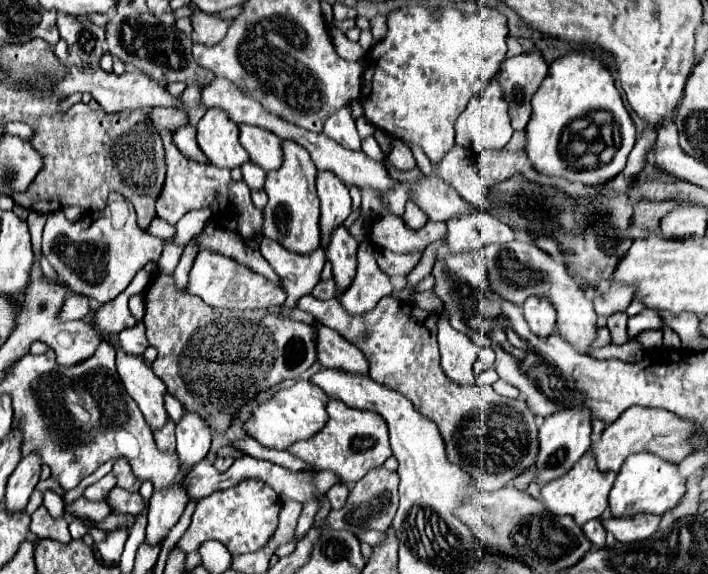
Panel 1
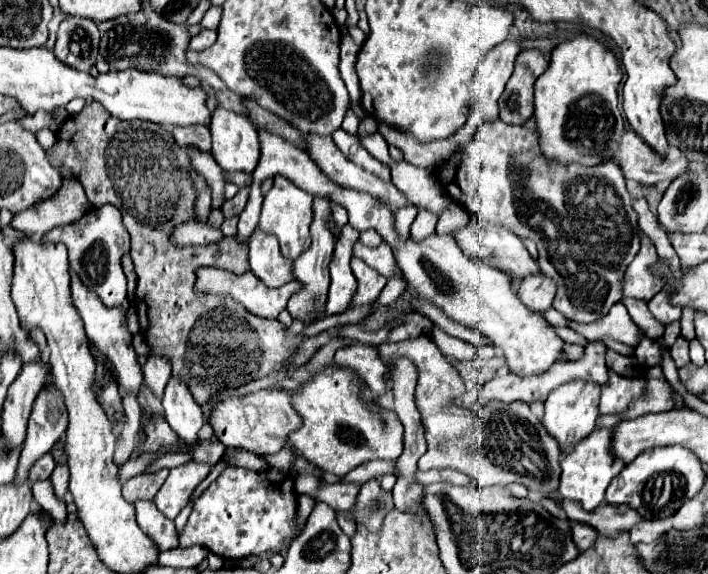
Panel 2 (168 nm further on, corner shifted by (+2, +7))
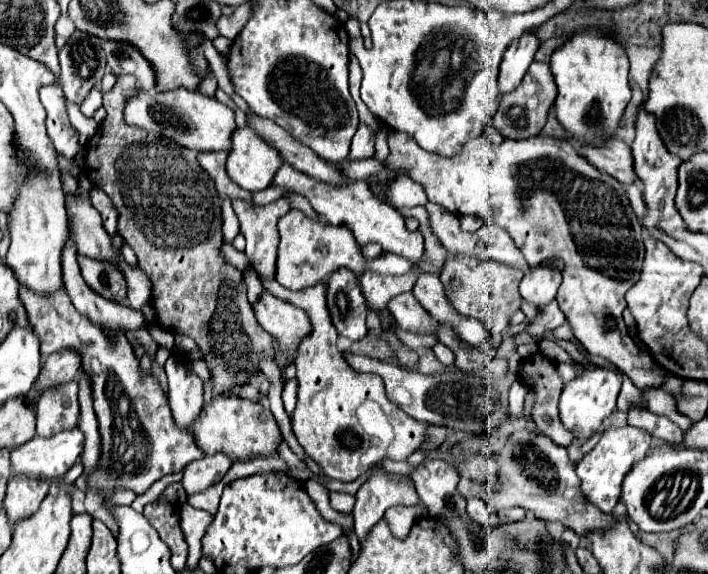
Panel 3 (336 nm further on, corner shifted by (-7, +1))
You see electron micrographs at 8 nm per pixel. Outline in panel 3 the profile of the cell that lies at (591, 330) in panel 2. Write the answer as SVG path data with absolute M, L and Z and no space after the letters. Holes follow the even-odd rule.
M552 301L550 305L538 307L538 311L540 311L538 317L528 327L528 335L534 339L534 343L540 343L544 339L544 333L546 331L552 331L552 329L556 329L558 325L564 323L562 311L558 311L556 301Z

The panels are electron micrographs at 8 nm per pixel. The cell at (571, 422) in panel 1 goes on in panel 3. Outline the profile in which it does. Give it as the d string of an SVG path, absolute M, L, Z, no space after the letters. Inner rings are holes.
M586 367L576 379L564 385L560 395L560 419L568 431L582 443L590 439L600 423L616 409L616 399L622 387L622 375L608 367Z

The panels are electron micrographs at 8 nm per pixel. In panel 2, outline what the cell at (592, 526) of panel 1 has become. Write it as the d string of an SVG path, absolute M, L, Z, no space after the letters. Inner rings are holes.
M573 523L573 539L577 541L579 551L587 551L593 541L597 539L597 531L591 525L583 525L583 523Z

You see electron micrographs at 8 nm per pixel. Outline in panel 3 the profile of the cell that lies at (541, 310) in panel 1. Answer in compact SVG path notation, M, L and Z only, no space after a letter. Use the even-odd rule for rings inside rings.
M552 261L548 265L538 265L524 273L520 281L520 295L536 307L546 305L556 297L560 281L562 275L558 269L554 269Z

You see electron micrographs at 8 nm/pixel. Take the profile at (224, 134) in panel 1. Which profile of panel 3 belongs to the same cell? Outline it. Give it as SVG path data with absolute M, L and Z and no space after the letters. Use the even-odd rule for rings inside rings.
M252 127L234 131L232 151L228 153L228 175L242 189L256 193L270 187L280 165L282 157L278 151Z

